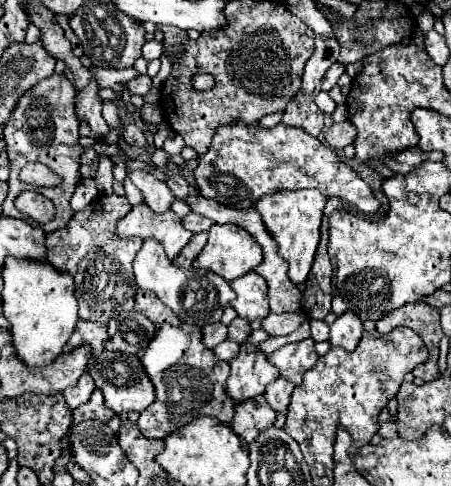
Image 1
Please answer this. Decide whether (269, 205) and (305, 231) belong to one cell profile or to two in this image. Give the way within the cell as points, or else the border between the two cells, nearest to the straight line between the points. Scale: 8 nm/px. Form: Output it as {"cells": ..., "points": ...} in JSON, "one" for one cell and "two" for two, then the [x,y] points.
{"cells":"one","points":[[276,224],[302,226]]}

